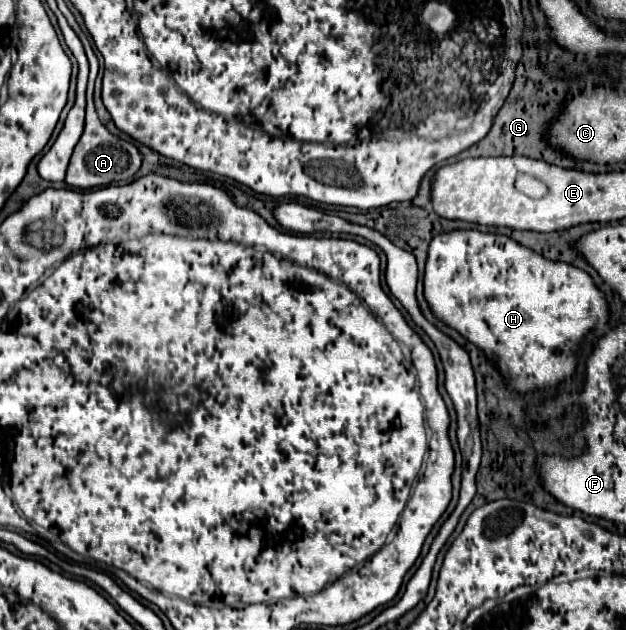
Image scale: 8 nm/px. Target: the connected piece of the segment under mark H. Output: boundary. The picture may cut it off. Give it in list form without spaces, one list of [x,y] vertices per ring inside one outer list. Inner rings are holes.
[[[454,230],[432,238],[424,274],[424,296],[432,312],[482,348],[510,378],[510,388],[520,394],[554,386],[574,374],[580,338],[592,326],[608,320],[608,304],[584,270],[564,262],[548,262],[506,236],[482,234],[478,230]]]

